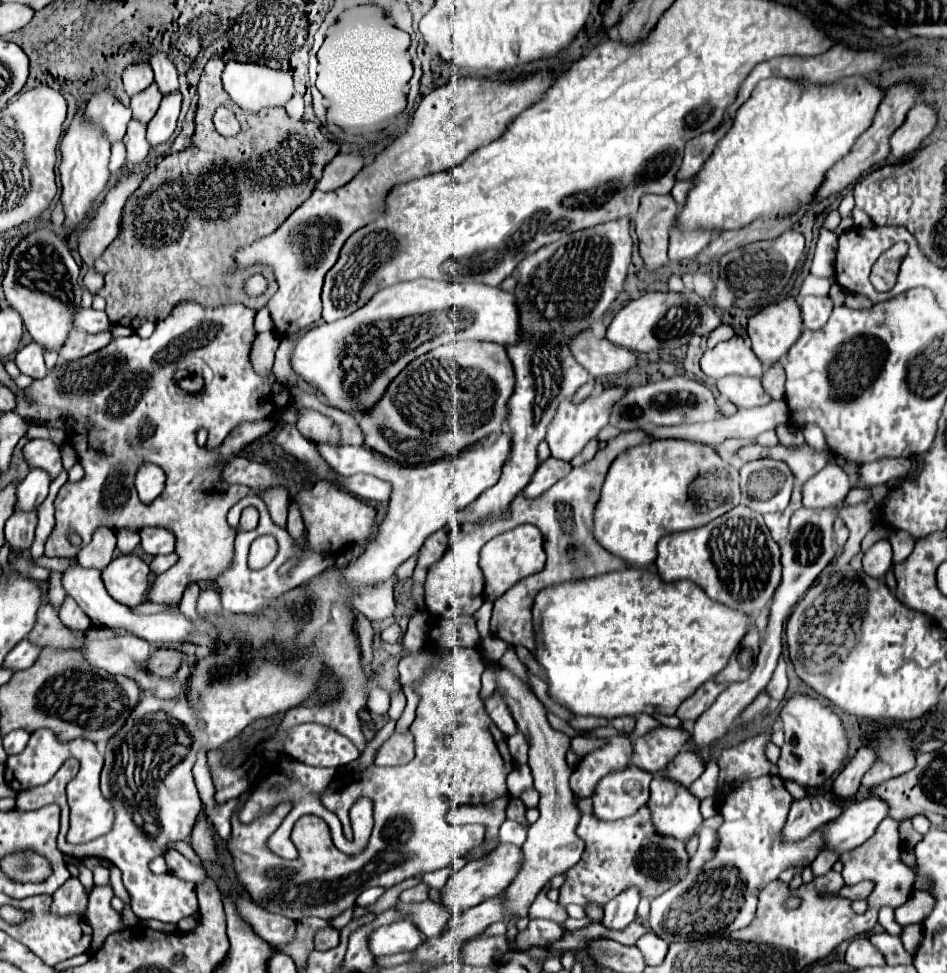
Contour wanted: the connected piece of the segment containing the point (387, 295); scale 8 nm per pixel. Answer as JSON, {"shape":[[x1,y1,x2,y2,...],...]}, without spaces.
{"shape":[[415,279,397,283,377,291,367,305,343,317,335,323,321,323,309,329,303,337,297,339,291,367,307,383,311,383,323,397,325,403,341,409,361,413,381,397,381,391,397,377,407,363,419,355,429,353,431,349,457,343,457,341,495,341,495,343,513,343,517,339,517,307,513,307,513,295,501,291,499,287,489,287,481,283,453,283,453,281,431,281]]}

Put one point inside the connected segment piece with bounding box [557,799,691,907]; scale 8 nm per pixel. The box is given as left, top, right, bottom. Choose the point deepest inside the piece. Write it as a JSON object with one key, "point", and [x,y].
{"point":[630,853]}

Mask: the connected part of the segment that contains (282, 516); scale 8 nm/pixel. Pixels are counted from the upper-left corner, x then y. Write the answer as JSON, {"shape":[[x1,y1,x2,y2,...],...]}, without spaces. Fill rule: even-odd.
{"shape":[[275,487,275,489,269,489,269,491,261,493,261,499,267,501,267,507,271,511,271,519,279,527,285,527,285,523,287,523,287,509,289,509,287,491,281,489,281,487]]}

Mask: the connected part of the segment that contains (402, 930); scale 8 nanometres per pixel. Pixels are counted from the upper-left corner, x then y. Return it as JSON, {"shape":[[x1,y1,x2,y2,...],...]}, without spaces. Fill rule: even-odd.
{"shape":[[391,923,389,927,379,927,371,937,371,951,375,957,403,953,403,951,415,951,423,943,423,933,411,923]]}

